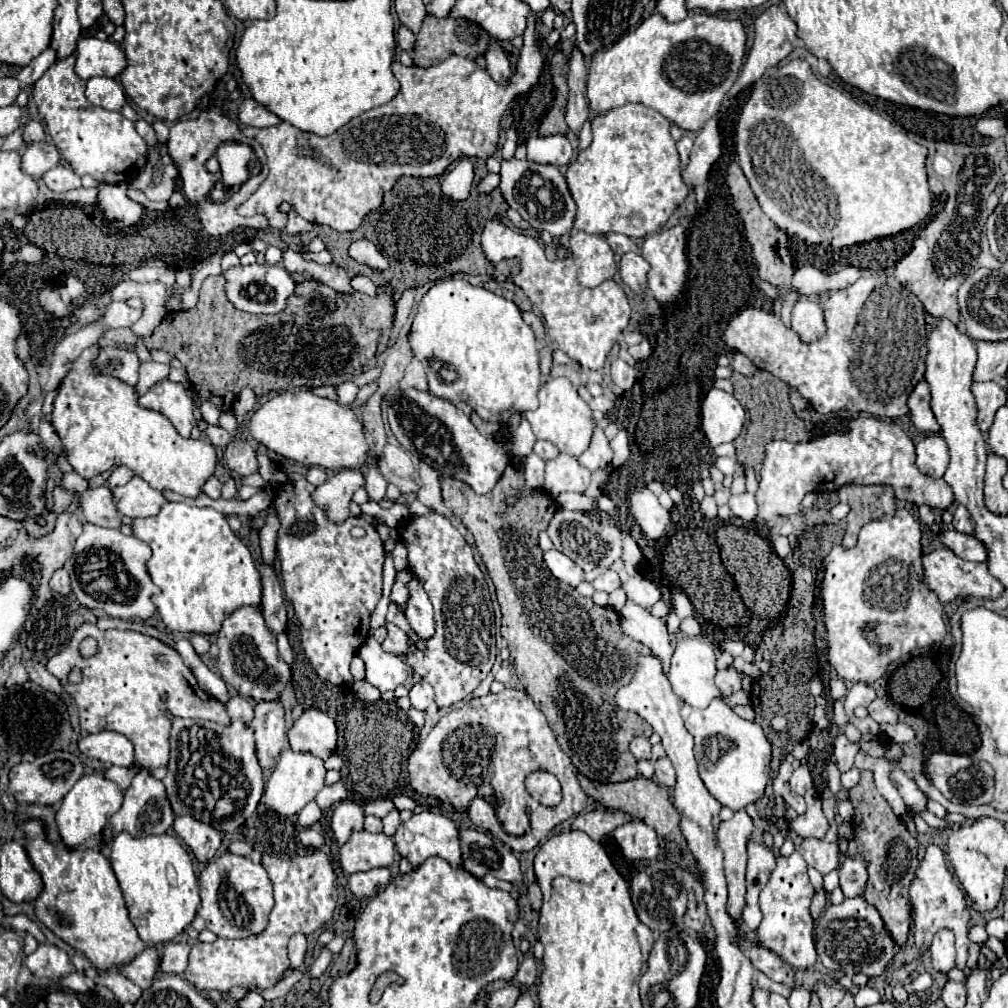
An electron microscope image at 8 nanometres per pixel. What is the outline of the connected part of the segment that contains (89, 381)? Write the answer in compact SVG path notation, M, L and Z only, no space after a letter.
M98 345L82 351L74 361L74 369L60 383L58 397L54 399L52 427L62 439L74 471L90 479L108 471L112 465L126 465L158 491L170 489L182 497L198 497L204 483L216 471L216 447L204 439L186 439L178 435L162 413L144 409L136 403L138 395L168 377L170 367L156 361L142 363L138 387L130 387L110 375L98 375L90 369L98 351Z

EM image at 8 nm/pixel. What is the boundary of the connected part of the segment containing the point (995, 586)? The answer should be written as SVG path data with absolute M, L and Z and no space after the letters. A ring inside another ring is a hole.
M938 549L922 555L922 567L924 567L924 583L932 593L936 593L938 601L942 605L948 605L956 601L958 597L978 597L978 599L998 599L1004 593L1002 583L988 573L986 563L974 563L964 561L956 557L950 549Z

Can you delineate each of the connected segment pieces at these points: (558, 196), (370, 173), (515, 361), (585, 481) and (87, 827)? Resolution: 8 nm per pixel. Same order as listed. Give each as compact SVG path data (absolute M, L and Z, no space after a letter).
M502 159L498 189L502 191L508 207L518 211L534 229L548 231L552 237L562 237L572 229L576 217L576 203L568 191L566 177L558 167L518 159Z
M534 17L528 21L528 27L524 31L524 45L520 49L520 55L516 59L516 73L510 77L510 85L500 85L490 79L486 69L480 69L474 61L450 55L438 65L432 65L428 69L424 67L406 67L400 61L394 61L392 71L394 77L400 81L400 93L386 105L374 107L360 117L354 117L348 125L338 129L336 133L328 137L318 137L306 131L296 129L294 125L282 121L274 127L258 129L258 127L246 127L244 135L256 139L268 157L270 173L266 181L238 207L240 215L266 215L270 219L272 229L284 229L288 215L280 213L278 207L282 201L292 203L294 211L312 221L323 224L336 231L356 231L362 223L362 219L378 211L382 206L384 191L390 191L400 175L410 177L436 177L446 171L450 163L464 157L480 157L488 159L496 151L498 143L498 129L502 113L506 111L508 103L518 95L528 91L540 77L542 71L542 55L536 47L534 39Z
M442 279L428 289L428 293L422 297L418 305L410 331L410 345L414 357L422 361L428 377L428 389L436 397L446 399L450 403L464 401L482 419L498 423L504 423L516 411L536 409L536 393L540 387L536 339L530 325L524 323L520 309L512 301L484 287L474 287L464 279Z
M560 455L552 461L546 461L546 479L544 487L548 493L564 493L564 491L576 491L584 493L590 485L590 471L582 467L576 457Z
M88 773L80 777L80 781L64 795L56 811L56 827L62 843L74 849L80 847L88 837L98 835L108 823L108 819L120 809L122 799L124 799L124 791L118 789L118 785L106 779L102 773Z

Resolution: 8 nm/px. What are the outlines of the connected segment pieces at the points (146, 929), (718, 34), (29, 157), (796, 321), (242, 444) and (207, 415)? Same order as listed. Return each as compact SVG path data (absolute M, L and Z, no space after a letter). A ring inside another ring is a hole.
M120 833L112 841L110 863L124 893L130 919L146 945L172 941L194 919L200 903L198 879L192 859L176 835L164 833L134 839L128 833Z
M696 11L680 23L668 23L660 13L652 13L634 31L614 43L610 49L596 51L588 67L588 91L590 109L606 113L626 103L642 103L662 113L670 123L682 131L696 133L704 123L722 109L722 101L734 85L746 53L746 31L740 19L726 19L714 13Z
M30 143L22 151L22 169L32 175L34 179L40 179L46 171L56 167L60 163L60 153L54 143Z
M800 297L792 307L792 329L804 343L814 343L826 333L822 307L808 297Z
M232 441L228 443L226 451L224 451L224 457L228 461L228 467L232 471L236 471L238 475L246 477L246 475L252 475L258 471L258 463L256 463L256 453L254 449L250 447L248 441Z
M202 403L202 417L210 423L210 425L216 425L218 423L218 417L220 417L220 409L216 407L216 405L212 405L212 403Z

